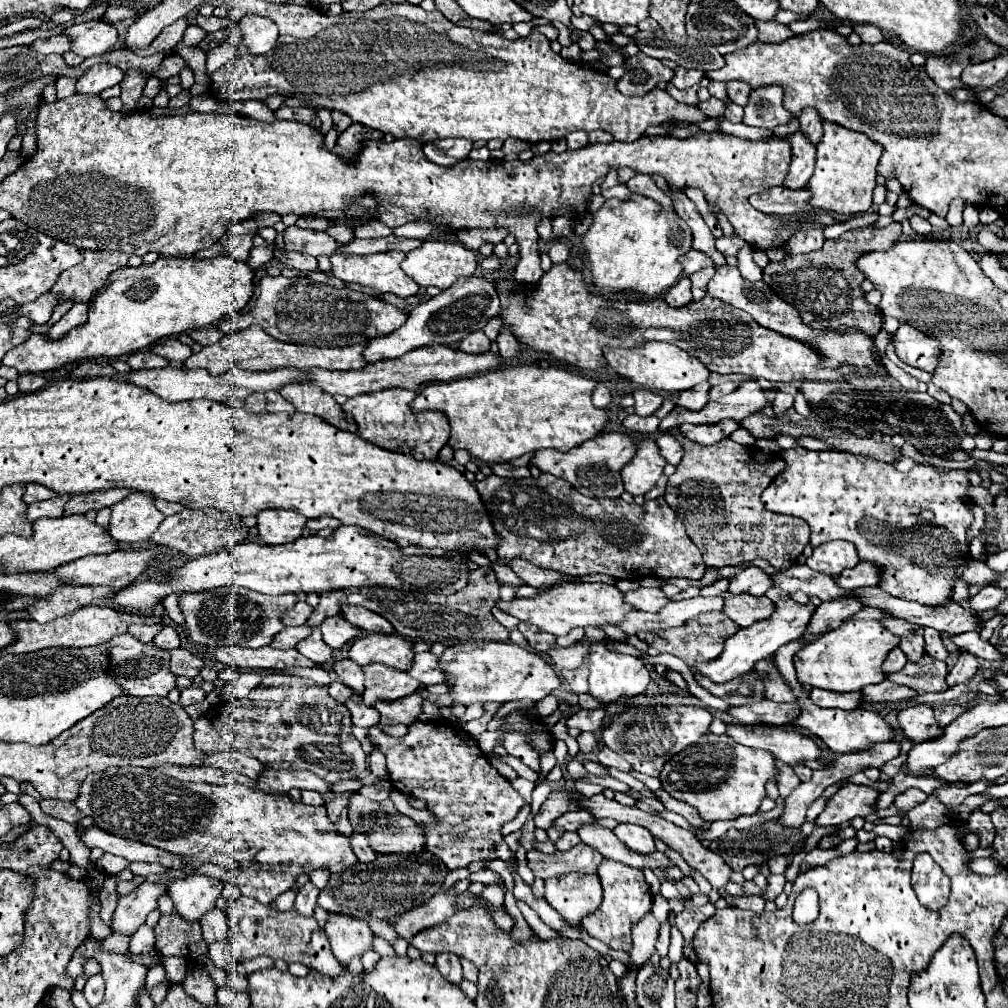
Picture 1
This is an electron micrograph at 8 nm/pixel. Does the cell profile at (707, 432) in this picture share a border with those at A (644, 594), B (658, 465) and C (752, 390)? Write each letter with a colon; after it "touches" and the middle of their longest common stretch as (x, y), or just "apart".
A: apart
B: apart
C: touches (708, 423)

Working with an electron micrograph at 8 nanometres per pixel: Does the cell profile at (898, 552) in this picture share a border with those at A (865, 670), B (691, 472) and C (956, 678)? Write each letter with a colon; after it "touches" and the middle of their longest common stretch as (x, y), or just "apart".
A: apart
B: touches (783, 512)
C: apart

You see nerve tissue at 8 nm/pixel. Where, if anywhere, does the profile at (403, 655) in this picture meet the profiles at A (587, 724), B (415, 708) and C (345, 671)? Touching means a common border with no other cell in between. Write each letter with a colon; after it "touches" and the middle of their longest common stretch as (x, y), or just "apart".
A: apart
B: apart
C: touches (354, 662)

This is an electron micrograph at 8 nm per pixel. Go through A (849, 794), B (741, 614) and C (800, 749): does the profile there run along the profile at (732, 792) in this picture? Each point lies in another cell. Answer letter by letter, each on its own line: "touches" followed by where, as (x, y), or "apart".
A: apart
B: apart
C: touches (751, 746)

